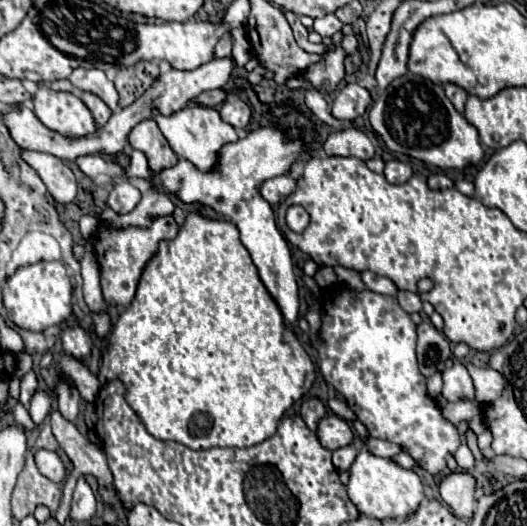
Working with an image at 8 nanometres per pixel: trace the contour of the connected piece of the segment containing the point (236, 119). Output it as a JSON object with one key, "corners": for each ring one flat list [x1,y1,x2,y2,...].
{"corners":[[228,96,220,106,218,106,218,112,222,116,224,122,232,124,236,130,242,130,248,126,250,122,250,108,246,102,242,102,240,98,236,96]]}

